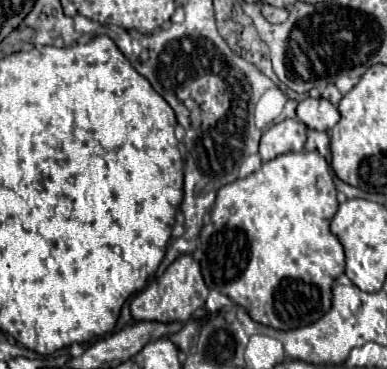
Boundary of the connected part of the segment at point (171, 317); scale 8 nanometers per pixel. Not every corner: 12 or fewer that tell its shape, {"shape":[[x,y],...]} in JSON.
{"shape":[[191,255],[131,301],[135,321],[185,323],[209,289]]}

